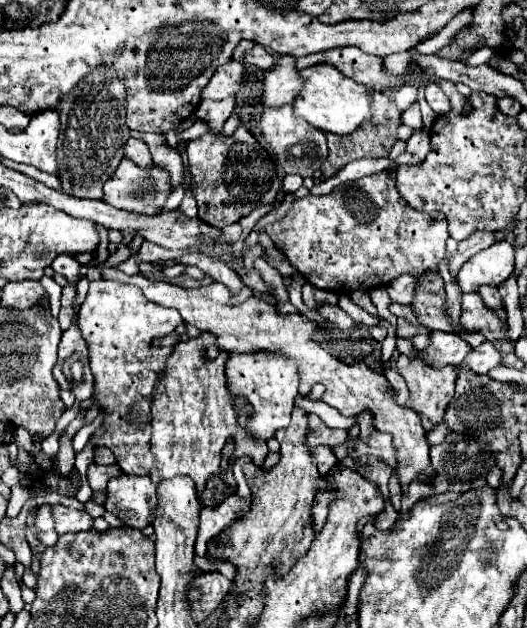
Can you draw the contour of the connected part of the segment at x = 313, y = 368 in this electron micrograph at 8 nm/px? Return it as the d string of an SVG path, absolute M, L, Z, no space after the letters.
M105 267L101 269L103 279L117 279L125 283L137 285L143 295L159 303L163 307L177 309L185 323L195 325L201 331L213 333L217 337L217 343L213 345L215 351L235 351L235 353L255 353L255 351L275 351L295 361L301 375L299 393L307 397L311 393L311 387L315 383L325 385L325 393L321 401L329 403L331 407L339 409L345 417L355 417L363 413L363 409L369 409L373 413L373 427L379 431L385 431L393 435L393 447L397 447L397 477L401 483L403 493L407 491L409 483L413 479L421 479L423 483L433 481L433 467L429 461L429 441L427 431L421 425L421 417L405 407L399 407L393 399L393 393L387 387L387 381L383 375L371 371L367 365L345 365L331 357L321 345L311 341L310 332L316 328L311 319L302 314L279 315L275 307L263 299L251 297L241 305L231 305L231 291L223 283L211 283L207 287L197 289L185 289L173 283L151 283L143 275L125 275L117 267Z

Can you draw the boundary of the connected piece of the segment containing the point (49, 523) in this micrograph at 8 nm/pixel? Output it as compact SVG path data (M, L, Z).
M43 504L38 508L35 525L43 532L54 529L55 523L52 517L50 505Z

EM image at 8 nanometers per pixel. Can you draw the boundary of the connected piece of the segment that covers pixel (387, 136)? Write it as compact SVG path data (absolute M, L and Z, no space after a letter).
M369 91L369 93L373 97L373 117L369 117L369 121L363 121L363 125L361 125L361 129L357 129L357 133L351 133L349 137L333 137L327 133L329 157L321 165L323 177L333 177L345 163L361 159L361 157L371 157L371 159L387 157L391 147L395 145L397 127L401 125L401 113L403 111L399 111L395 101L391 97L387 97L385 93L373 93L373 91Z

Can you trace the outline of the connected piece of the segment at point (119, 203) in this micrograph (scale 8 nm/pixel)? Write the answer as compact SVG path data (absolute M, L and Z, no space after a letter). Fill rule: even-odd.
M125 157L119 163L113 177L105 183L103 201L113 205L115 209L121 209L121 211L141 213L141 215L157 215L157 213L161 213L165 209L165 201L171 195L171 191L173 191L173 185L171 185L169 173L163 167L159 167L159 165L139 167L131 159Z

